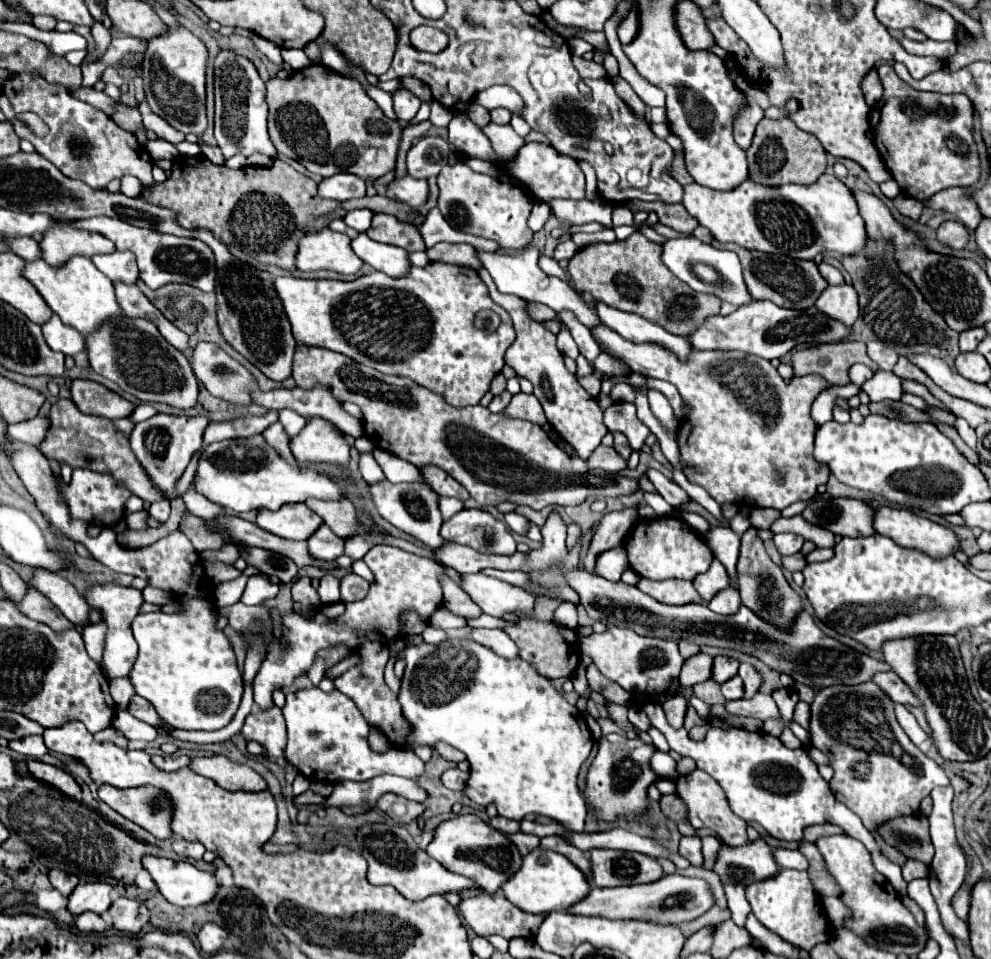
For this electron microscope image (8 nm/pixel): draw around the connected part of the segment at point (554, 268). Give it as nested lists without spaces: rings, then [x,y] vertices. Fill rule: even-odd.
[[[541,257],[539,259],[539,267],[543,269],[543,271],[547,271],[549,275],[555,275],[555,277],[559,277],[559,279],[563,279],[563,281],[567,281],[569,283],[569,287],[573,287],[573,283],[571,283],[571,279],[569,279],[569,275],[559,267],[559,263],[555,261],[555,259],[549,259],[549,257]]]

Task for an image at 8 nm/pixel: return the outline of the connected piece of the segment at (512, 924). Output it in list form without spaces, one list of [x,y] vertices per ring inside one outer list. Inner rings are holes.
[[[499,891],[493,895],[481,893],[477,897],[463,899],[459,911],[465,917],[467,925],[481,937],[495,933],[505,939],[513,937],[531,939],[531,933],[537,935],[539,925],[545,919],[545,915],[523,913]]]

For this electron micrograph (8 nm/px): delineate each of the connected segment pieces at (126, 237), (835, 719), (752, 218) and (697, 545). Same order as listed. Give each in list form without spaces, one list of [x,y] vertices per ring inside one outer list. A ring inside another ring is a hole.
[[[91,217],[83,221],[73,221],[71,225],[105,235],[117,245],[117,249],[131,249],[137,257],[139,275],[151,289],[159,289],[167,283],[187,283],[201,291],[213,291],[215,287],[215,259],[213,259],[211,249],[207,249],[207,245],[201,245],[201,241],[191,241],[185,237],[141,229],[119,219],[111,219],[111,217]]]
[[[861,683],[855,687],[833,685],[821,689],[815,695],[815,701],[811,703],[813,745],[821,749],[825,755],[831,755],[831,767],[835,769],[835,777],[831,779],[831,791],[837,801],[845,803],[853,813],[861,817],[861,821],[867,825],[867,829],[871,829],[873,835],[875,835],[875,825],[881,825],[891,817],[915,815],[919,811],[921,799],[927,797],[933,787],[949,785],[949,777],[945,775],[945,771],[933,759],[921,753],[905,735],[905,731],[895,719],[893,705],[895,703],[891,701],[891,697],[875,683]],[[897,745],[901,747],[899,757],[893,753]]]
[[[821,175],[813,185],[765,187],[745,179],[737,189],[717,193],[701,185],[683,187],[685,209],[711,231],[719,243],[737,243],[745,249],[783,253],[795,259],[815,259],[823,251],[851,255],[867,243],[867,231],[849,189],[835,175]]]
[[[677,515],[639,519],[631,533],[625,537],[625,551],[629,557],[629,567],[647,579],[687,579],[693,581],[699,573],[707,573],[713,553],[707,547],[699,531],[689,527]]]

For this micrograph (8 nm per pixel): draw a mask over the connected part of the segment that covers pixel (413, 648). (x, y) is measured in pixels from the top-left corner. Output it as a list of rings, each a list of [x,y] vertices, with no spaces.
[[[447,639],[439,645],[427,645],[427,643],[421,643],[421,645],[407,645],[405,647],[405,661],[407,661],[407,667],[405,667],[405,675],[401,679],[401,693],[399,693],[399,703],[403,707],[403,715],[407,715],[407,721],[411,723],[413,731],[411,731],[411,737],[409,737],[409,751],[417,745],[437,745],[439,741],[445,741],[449,743],[451,747],[463,751],[467,755],[467,761],[471,763],[471,771],[469,771],[469,781],[467,781],[467,789],[465,789],[465,795],[475,803],[475,805],[481,805],[481,807],[487,807],[487,805],[495,805],[499,815],[501,817],[507,817],[507,819],[515,819],[515,821],[521,821],[525,815],[545,815],[549,819],[555,819],[559,821],[561,825],[565,825],[569,831],[575,831],[575,833],[581,833],[583,831],[583,825],[587,816],[587,805],[583,792],[577,789],[577,773],[583,765],[583,761],[589,757],[591,753],[591,747],[593,747],[593,737],[591,737],[591,731],[585,723],[585,717],[583,713],[579,713],[577,707],[569,705],[565,701],[565,697],[553,687],[551,679],[543,677],[537,673],[537,669],[523,661],[521,657],[515,657],[515,659],[505,659],[501,655],[497,655],[495,651],[491,651],[489,647],[477,643],[477,641],[471,641],[471,639]]]

